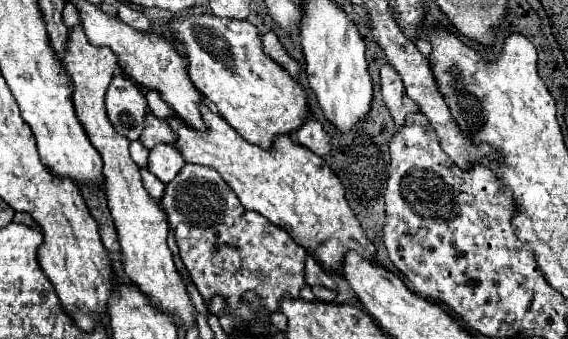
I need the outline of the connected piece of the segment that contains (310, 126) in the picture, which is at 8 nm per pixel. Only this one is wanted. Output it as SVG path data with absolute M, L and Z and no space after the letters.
M308 119L298 131L296 131L296 141L302 145L302 147L308 147L314 155L318 157L326 157L330 153L330 135L324 131L324 127L314 121L314 119Z

